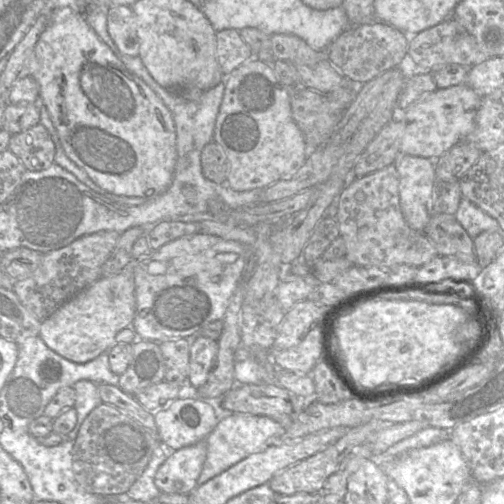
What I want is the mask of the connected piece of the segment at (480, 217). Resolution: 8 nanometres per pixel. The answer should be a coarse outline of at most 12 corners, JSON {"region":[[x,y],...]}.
{"region":[[464,197],[455,217],[473,239],[503,233],[493,217]]}

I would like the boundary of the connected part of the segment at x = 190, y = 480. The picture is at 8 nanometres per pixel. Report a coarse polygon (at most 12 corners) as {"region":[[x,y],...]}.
{"region":[[206,440],[168,452],[154,483],[188,495],[206,459]]}

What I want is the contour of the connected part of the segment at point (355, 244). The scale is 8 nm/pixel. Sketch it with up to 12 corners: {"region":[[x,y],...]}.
{"region":[[395,164],[350,178],[334,203],[353,266],[439,256],[404,219]]}

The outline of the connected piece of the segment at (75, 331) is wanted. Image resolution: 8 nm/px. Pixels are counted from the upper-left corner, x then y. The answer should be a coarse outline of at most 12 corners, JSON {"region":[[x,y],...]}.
{"region":[[132,265],[100,277],[41,323],[52,351],[86,363],[136,311]]}

